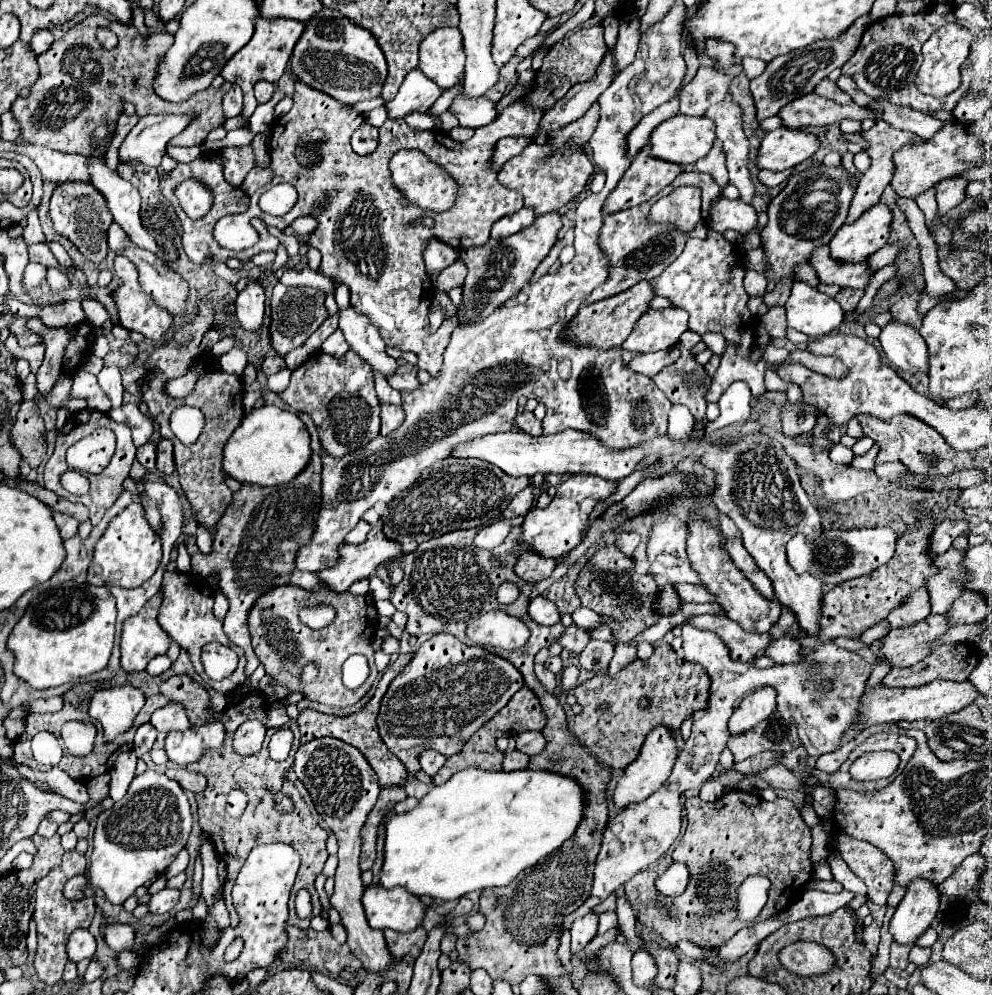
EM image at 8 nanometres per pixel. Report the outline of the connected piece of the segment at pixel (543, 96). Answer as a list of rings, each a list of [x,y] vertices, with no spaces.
[[[593,26],[590,28],[582,28],[578,32],[567,35],[563,41],[555,43],[549,53],[543,59],[543,67],[537,73],[535,85],[529,91],[531,101],[535,101],[535,105],[539,105],[541,109],[549,109],[557,99],[561,99],[567,89],[577,83],[577,81],[589,81],[591,77],[595,77],[603,57],[607,55],[607,45],[603,39],[604,29],[602,26]]]

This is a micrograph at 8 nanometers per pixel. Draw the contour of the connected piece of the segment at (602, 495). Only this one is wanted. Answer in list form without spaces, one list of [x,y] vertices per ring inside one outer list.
[[[571,475],[567,481],[563,481],[559,485],[557,495],[549,503],[549,507],[545,507],[545,509],[533,507],[525,515],[523,547],[521,547],[521,551],[531,547],[537,553],[541,553],[543,557],[561,559],[565,553],[575,549],[585,539],[585,535],[589,531],[589,517],[595,511],[597,503],[605,501],[615,491],[617,491],[617,483],[615,481],[599,479],[595,475]]]

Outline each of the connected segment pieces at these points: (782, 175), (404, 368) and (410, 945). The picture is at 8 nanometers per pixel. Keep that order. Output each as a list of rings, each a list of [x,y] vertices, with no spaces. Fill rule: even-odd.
[[[793,167],[787,169],[787,171],[769,171],[769,169],[761,169],[761,171],[759,171],[759,179],[761,179],[763,185],[775,187],[775,185],[783,183],[785,179],[789,179],[791,173],[793,173]]]
[[[405,363],[399,367],[399,373],[395,373],[395,377],[389,377],[389,383],[393,389],[397,391],[411,391],[415,387],[419,387],[419,379],[417,379],[417,371],[419,367],[417,365],[411,365],[411,363]]]
[[[417,927],[411,933],[397,933],[397,931],[387,929],[385,939],[387,939],[387,945],[391,947],[391,953],[393,953],[395,959],[401,959],[405,955],[411,955],[415,959],[415,957],[419,957],[419,953],[425,945],[427,931],[421,929],[421,927]]]

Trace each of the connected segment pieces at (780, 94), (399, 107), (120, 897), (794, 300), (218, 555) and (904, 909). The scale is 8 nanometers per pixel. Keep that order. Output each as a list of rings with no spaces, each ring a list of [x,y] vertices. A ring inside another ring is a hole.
[[[863,15],[845,33],[841,33],[837,39],[821,39],[821,41],[815,41],[809,47],[801,49],[801,51],[771,59],[767,63],[765,71],[759,77],[751,79],[751,95],[753,95],[755,105],[757,105],[757,119],[763,121],[765,117],[777,115],[781,111],[781,107],[787,105],[789,101],[795,101],[797,97],[803,97],[803,95],[815,91],[815,87],[821,79],[825,79],[833,69],[841,67],[847,59],[851,59],[851,55],[855,53],[867,25],[871,25],[871,17]]]
[[[415,69],[405,77],[397,97],[391,103],[387,103],[389,117],[391,119],[403,117],[411,111],[425,113],[441,95],[443,95],[443,89],[435,81],[427,79],[423,71]]]
[[[145,771],[137,775],[131,781],[127,795],[97,817],[93,831],[93,853],[89,859],[91,885],[103,889],[111,903],[123,903],[129,895],[137,891],[137,887],[151,883],[151,879],[169,869],[169,865],[175,861],[177,853],[185,847],[189,839],[191,823],[193,819],[189,811],[189,801],[177,781],[171,781],[169,777],[157,771]]]
[[[795,281],[785,309],[789,327],[809,337],[829,335],[843,321],[841,305],[833,297],[809,287],[803,281]]]
[[[313,455],[311,465],[303,473],[299,473],[299,477],[295,477],[295,481],[291,481],[287,485],[267,489],[267,487],[243,483],[241,489],[233,493],[233,501],[227,507],[227,513],[223,513],[223,517],[215,525],[211,553],[199,551],[191,557],[191,573],[193,575],[199,575],[199,577],[209,575],[209,573],[219,575],[219,589],[229,597],[229,611],[227,611],[225,621],[223,621],[223,631],[235,645],[239,645],[245,651],[247,665],[259,665],[259,659],[255,657],[255,653],[251,649],[249,631],[247,631],[249,611],[253,609],[255,601],[261,595],[269,593],[275,587],[289,585],[291,575],[295,571],[297,551],[301,545],[311,541],[319,509],[321,509],[321,457]]]
[[[917,877],[907,885],[907,893],[901,899],[893,919],[891,935],[897,943],[913,943],[931,925],[937,915],[941,895],[937,885],[929,879]]]

